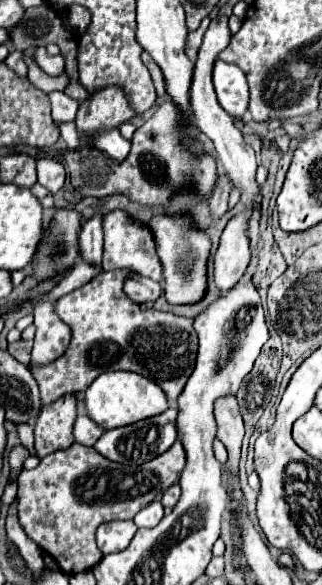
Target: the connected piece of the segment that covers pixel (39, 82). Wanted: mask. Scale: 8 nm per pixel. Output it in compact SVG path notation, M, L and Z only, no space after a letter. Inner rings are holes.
M25 52L24 59L28 66L27 77L35 87L41 89L45 93L52 91L64 92L69 83L69 77L65 72L57 77L51 77L42 71L33 58Z

